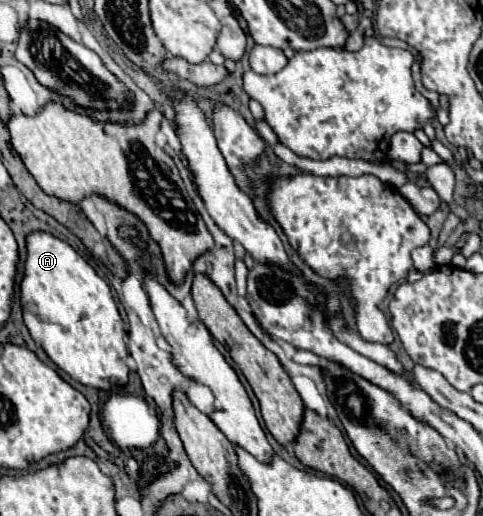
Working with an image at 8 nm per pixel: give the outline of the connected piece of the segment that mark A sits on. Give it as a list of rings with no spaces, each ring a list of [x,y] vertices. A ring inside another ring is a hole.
[[[32,231],[26,237],[26,267],[24,279],[20,283],[20,303],[24,313],[24,323],[46,355],[72,379],[94,389],[110,389],[114,385],[126,385],[128,365],[126,365],[126,343],[122,317],[118,313],[116,301],[108,283],[98,277],[92,265],[82,259],[66,241],[54,237],[50,231]]]

